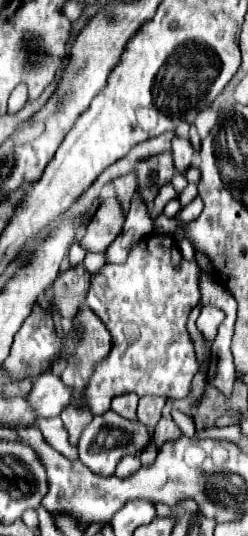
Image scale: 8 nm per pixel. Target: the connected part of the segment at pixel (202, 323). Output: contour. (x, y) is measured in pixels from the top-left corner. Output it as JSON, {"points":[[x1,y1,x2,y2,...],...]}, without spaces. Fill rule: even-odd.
{"points":[[202,309,200,311,196,327,200,329,200,333,204,335,208,345,212,345,212,341,216,337,216,329,222,321,224,321,224,311,222,309]]}

